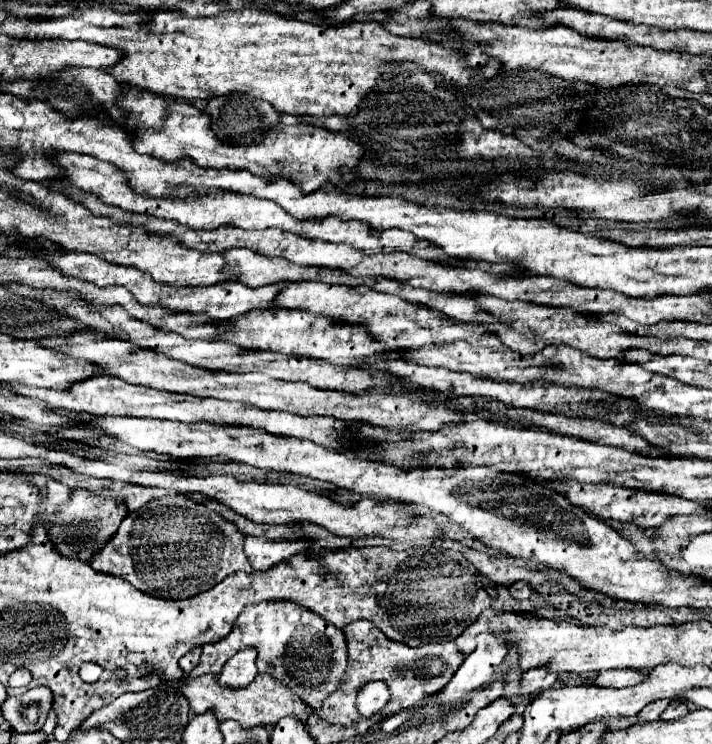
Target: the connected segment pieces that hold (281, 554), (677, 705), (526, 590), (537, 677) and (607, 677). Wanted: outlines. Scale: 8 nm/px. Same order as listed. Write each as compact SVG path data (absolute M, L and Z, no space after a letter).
M246 536L244 552L252 564L252 568L257 571L266 571L272 566L276 566L280 560L290 558L294 552L302 552L306 546L296 540L294 542L282 542L282 540L262 540L254 536Z
M672 700L668 708L660 714L660 720L676 720L682 718L684 714L688 714L688 704L684 700Z
M525 581L515 582L509 586L508 590L512 597L519 600L526 600L533 593L532 588Z
M536 668L536 670L530 670L530 672L526 672L526 674L522 676L520 690L530 694L530 692L536 690L536 688L552 686L552 684L556 682L556 678L558 678L558 674L550 674L550 672L546 672L546 670L542 670L542 668Z
M604 670L598 674L594 684L608 688L628 688L628 686L636 686L638 682L644 682L646 678L648 674L636 670Z

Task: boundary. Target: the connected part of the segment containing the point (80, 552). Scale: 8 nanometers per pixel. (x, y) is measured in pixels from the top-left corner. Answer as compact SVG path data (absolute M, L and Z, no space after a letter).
M74 488L70 504L64 506L54 518L54 530L50 532L50 540L56 544L60 554L88 562L88 558L94 556L94 550L98 550L118 530L126 514L128 510L124 502L100 498L84 488Z

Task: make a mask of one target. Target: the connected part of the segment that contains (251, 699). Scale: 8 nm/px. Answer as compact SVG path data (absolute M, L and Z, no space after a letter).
M212 674L200 676L196 680L184 680L184 682L178 682L176 686L188 698L194 714L204 714L204 712L212 710L220 722L236 720L246 728L254 728L254 726L274 728L278 724L278 720L284 716L294 716L306 724L310 714L314 714L314 710L310 706L306 706L300 698L294 698L290 694L290 690L282 682L276 682L274 678L270 678L270 674L258 674L248 688L240 688L240 690L222 688L218 684L218 676L212 676Z

